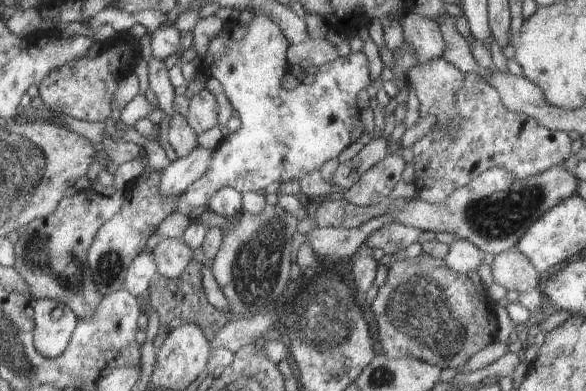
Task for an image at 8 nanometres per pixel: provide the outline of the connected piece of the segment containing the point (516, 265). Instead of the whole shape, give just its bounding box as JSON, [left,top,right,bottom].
[490,250,540,292]

